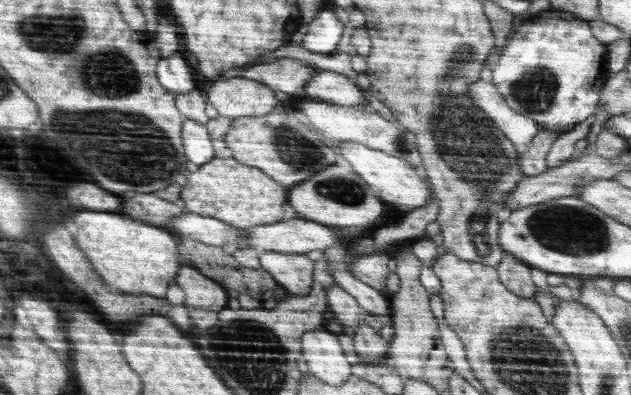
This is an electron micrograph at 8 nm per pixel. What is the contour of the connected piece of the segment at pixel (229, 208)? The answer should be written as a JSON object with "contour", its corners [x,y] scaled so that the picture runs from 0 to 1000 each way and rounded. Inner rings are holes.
{"contour":[[[338,400],[331,413],[315,420],[315,430],[303,435],[301,456],[290,468],[285,484],[284,511],[296,537],[314,539],[315,544],[341,549],[357,567],[376,577],[401,577],[403,572],[436,567],[448,554],[448,514],[455,509],[452,473],[434,456],[426,441],[417,438],[415,428],[385,418],[372,400]]]}

